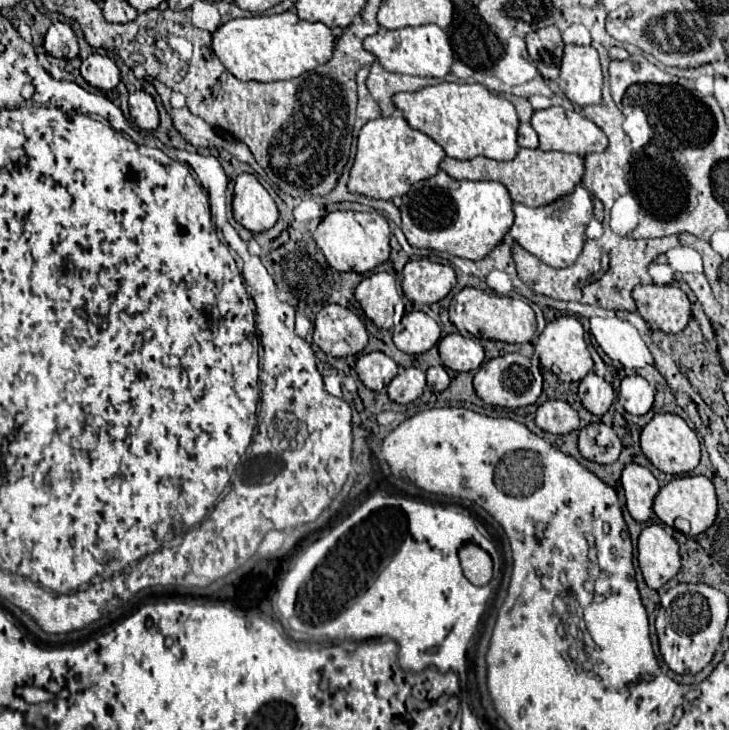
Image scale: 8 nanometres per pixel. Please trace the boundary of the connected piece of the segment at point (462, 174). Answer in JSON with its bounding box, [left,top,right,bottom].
[440,149,584,207]

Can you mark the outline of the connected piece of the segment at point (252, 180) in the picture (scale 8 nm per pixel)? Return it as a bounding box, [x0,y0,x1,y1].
[234,173,278,233]

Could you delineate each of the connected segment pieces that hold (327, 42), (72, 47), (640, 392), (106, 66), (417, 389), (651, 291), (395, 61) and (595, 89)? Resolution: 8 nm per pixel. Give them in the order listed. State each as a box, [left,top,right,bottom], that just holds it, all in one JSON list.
[[212,11,336,81],[44,21,78,59],[618,375,654,415],[80,53,120,91],[386,367,426,403],[632,285,690,333],[364,25,454,79],[558,45,602,107]]

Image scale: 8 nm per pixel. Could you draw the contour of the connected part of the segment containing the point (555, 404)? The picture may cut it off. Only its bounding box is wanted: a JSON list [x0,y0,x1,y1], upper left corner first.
[536,399,578,435]

